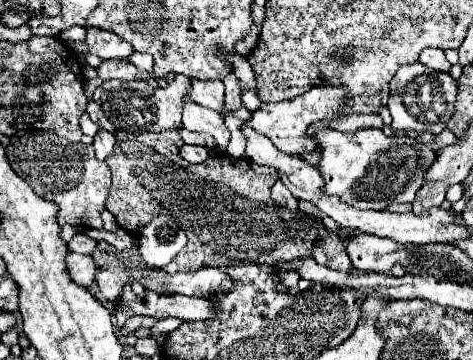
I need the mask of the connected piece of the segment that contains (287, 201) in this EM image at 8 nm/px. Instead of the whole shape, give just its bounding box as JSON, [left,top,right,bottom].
[272,178,298,212]

